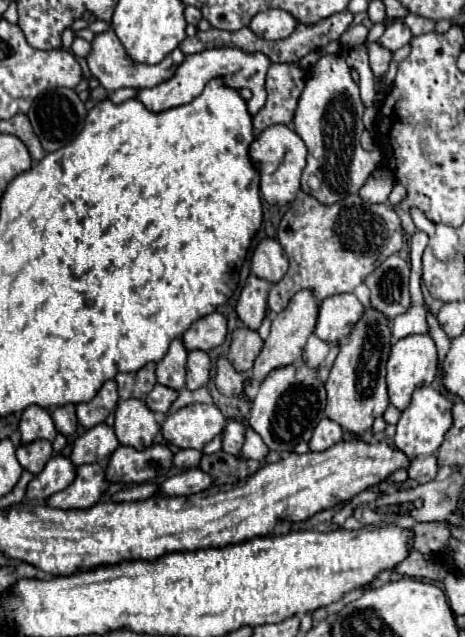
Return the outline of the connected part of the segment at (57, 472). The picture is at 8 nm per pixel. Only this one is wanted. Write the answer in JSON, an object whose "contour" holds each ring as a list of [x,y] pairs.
{"contour":[[[55,455],[49,459],[45,469],[33,477],[33,481],[27,487],[27,497],[29,499],[39,499],[45,501],[53,493],[69,487],[75,477],[75,465],[69,457],[65,455]]]}

